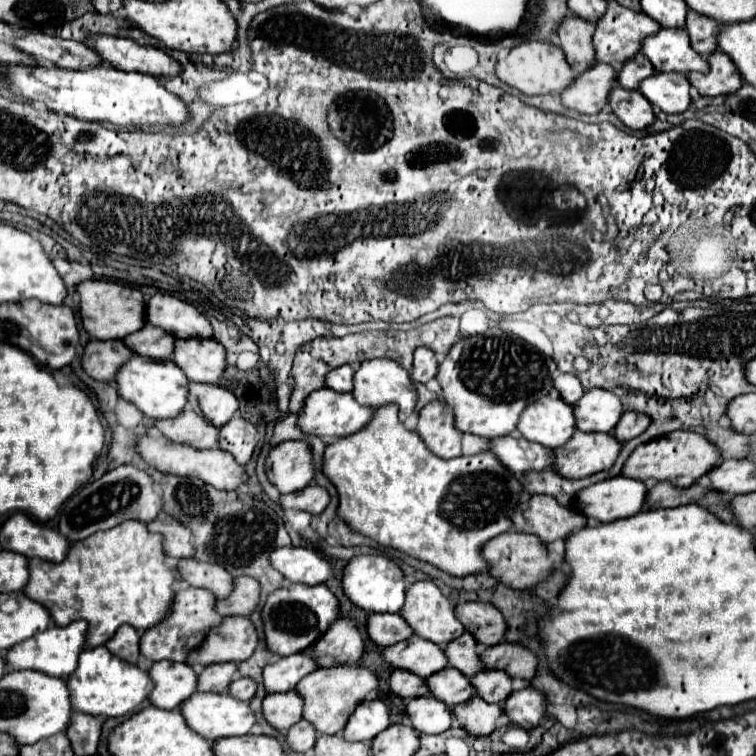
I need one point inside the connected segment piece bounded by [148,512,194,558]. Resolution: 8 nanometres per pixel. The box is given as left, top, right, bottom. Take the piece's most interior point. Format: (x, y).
(177, 539)

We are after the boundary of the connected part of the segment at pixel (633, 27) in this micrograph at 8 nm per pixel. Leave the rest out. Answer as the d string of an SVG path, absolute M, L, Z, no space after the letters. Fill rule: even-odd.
M610 2L606 14L596 24L596 34L594 34L596 58L600 62L606 62L606 64L612 64L618 68L618 66L622 66L622 62L626 62L626 58L634 58L634 54L638 54L642 50L642 42L646 40L646 36L656 34L658 30L660 30L658 22L654 22L650 16L624 8L618 2Z

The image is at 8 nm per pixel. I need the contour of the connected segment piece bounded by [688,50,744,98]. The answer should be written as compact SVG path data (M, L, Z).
M714 52L712 56L708 56L710 62L710 72L708 74L700 74L700 72L692 72L688 76L688 80L692 82L694 88L698 88L698 92L702 96L722 96L722 94L732 94L738 90L742 82L742 76L738 74L738 68L734 66L734 62L730 62L730 56L724 52Z

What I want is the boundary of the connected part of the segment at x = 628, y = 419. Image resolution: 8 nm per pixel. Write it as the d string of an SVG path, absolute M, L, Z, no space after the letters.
M624 412L622 422L618 422L618 426L614 428L614 438L618 438L620 442L628 442L630 438L642 434L648 428L648 424L650 424L648 416L636 412Z

